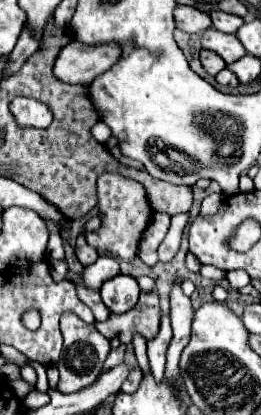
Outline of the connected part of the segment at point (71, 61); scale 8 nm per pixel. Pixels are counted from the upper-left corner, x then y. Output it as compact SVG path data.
M70 41L58 55L54 73L64 83L90 85L92 79L108 71L116 59L120 59L120 45L84 45L80 41Z

